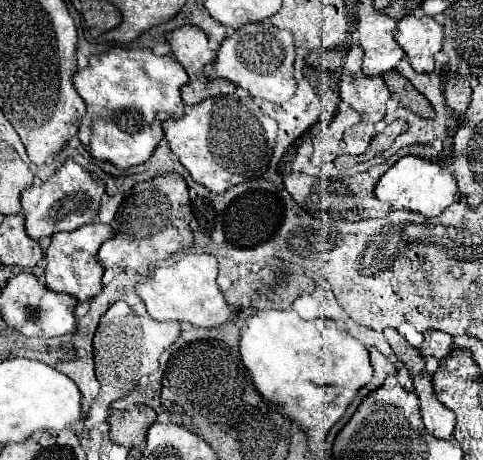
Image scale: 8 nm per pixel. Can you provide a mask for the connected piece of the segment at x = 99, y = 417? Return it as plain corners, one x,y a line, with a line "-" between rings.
116,302
110,310
102,316
96,336
94,336
94,364
96,364
96,378
100,382
100,394
94,398
88,418
84,420
86,428
96,428
100,422
108,420
110,404
128,394
130,386
134,386
136,378
142,376
140,366
156,366
160,354
176,342
180,336
178,322
156,322
150,316
136,316
134,310
126,302

